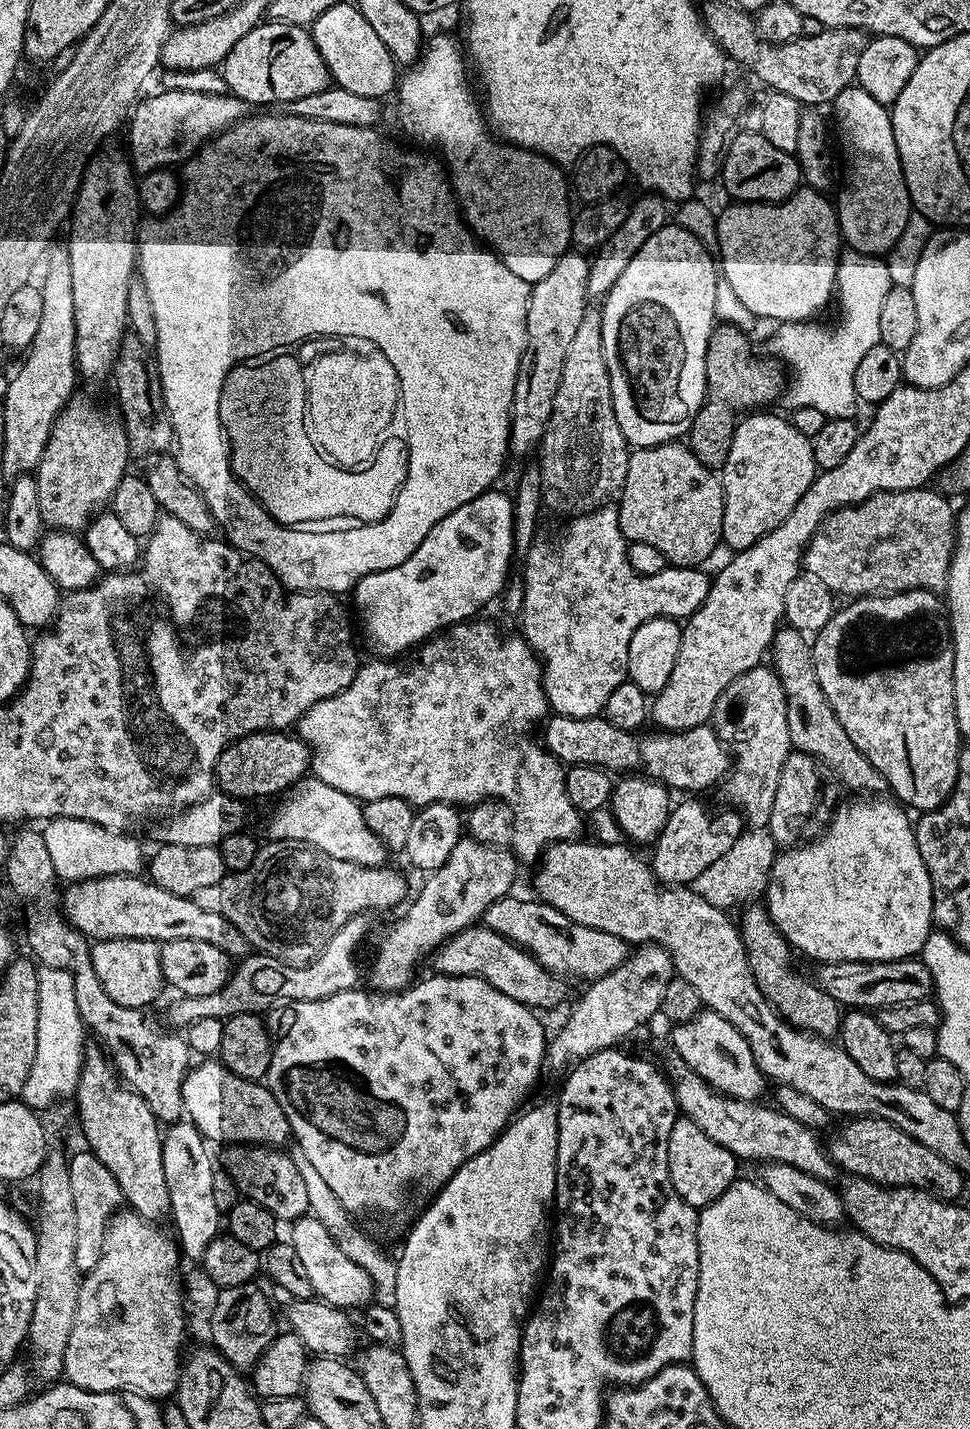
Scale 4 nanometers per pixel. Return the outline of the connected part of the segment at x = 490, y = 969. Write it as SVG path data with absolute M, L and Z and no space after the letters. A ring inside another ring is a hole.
M483 926L463 928L444 944L441 944L430 957L435 971L441 976L477 976L490 986L502 990L510 998L528 1005L533 1010L552 1008L564 1000L565 981L553 972L548 972L524 948L502 938L494 930Z

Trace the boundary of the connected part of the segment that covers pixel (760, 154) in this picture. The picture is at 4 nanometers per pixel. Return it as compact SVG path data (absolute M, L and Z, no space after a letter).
M759 130L737 131L734 142L730 142L730 154L726 154L722 181L731 199L745 204L775 204L792 195L801 187L800 165L793 153L778 150Z

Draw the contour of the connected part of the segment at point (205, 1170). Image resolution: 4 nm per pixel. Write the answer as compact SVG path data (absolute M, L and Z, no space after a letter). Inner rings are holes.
M181 1118L169 1123L162 1132L162 1171L166 1174L166 1190L170 1190L170 1220L176 1223L175 1237L178 1239L178 1246L185 1257L188 1256L196 1262L203 1261L206 1254L206 1246L215 1236L222 1232L222 1214L218 1205L214 1202L214 1174L217 1169L212 1165L212 1156L208 1153L209 1145L206 1138L197 1130L196 1125L187 1118Z

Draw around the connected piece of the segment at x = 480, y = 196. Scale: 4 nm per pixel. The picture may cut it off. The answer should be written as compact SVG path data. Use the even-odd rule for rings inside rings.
M436 36L433 40L431 37L425 43L420 59L405 71L408 72L405 76L403 73L399 77L400 124L406 135L413 136L424 144L440 144L446 176L465 224L506 262L506 267L513 274L518 274L518 278L522 278L527 284L534 285L546 278L546 274L554 270L554 262L558 262L558 258L569 251L574 215L573 209L568 209L570 184L566 176L560 173L563 171L547 156L518 148L493 135L486 123L481 101L474 88L472 93L472 88L468 85L470 72L466 67L466 56L462 51L461 41L457 37L456 40L452 36Z

